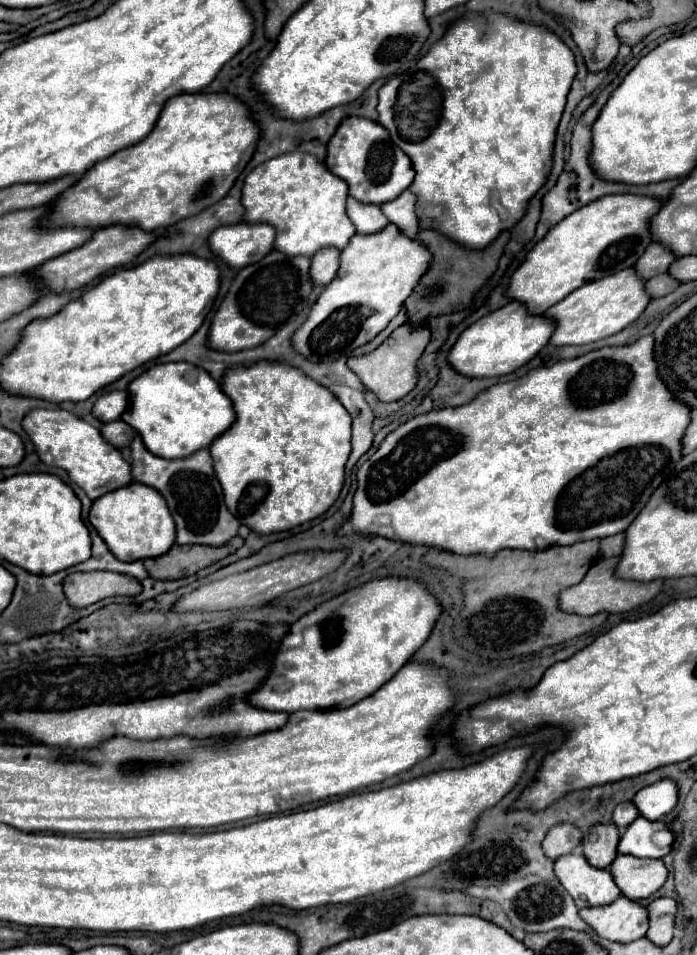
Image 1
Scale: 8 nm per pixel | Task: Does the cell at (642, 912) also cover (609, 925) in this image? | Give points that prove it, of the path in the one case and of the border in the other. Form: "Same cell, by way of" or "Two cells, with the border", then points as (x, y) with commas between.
Same cell, by way of (627, 911)

